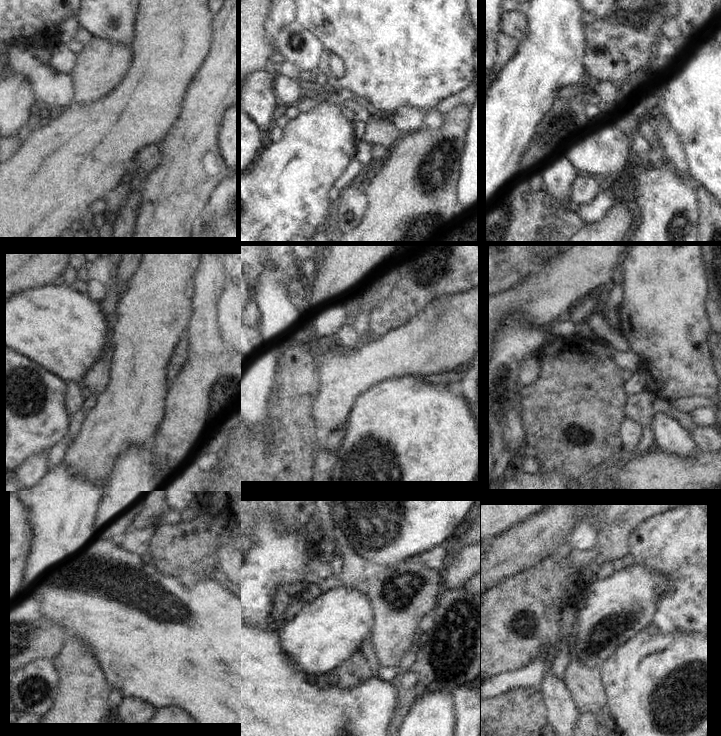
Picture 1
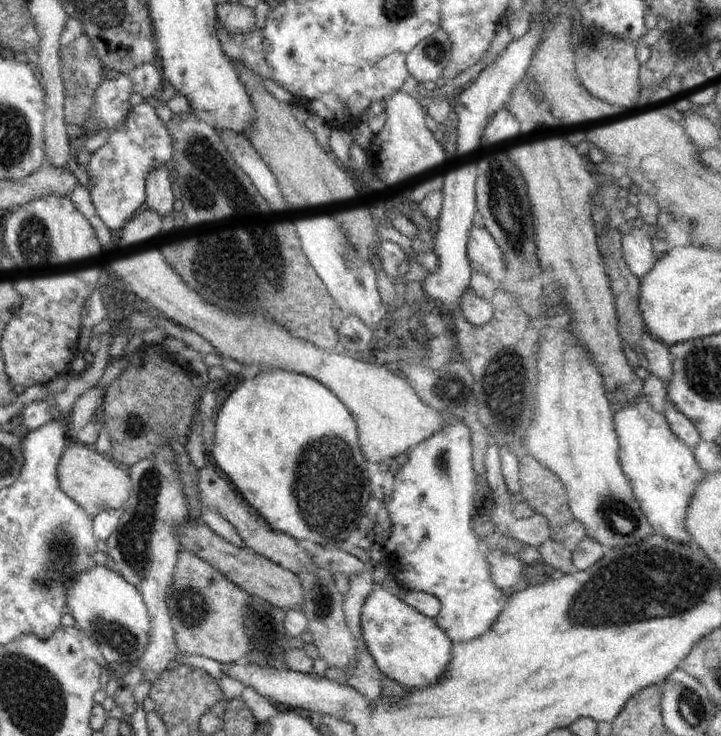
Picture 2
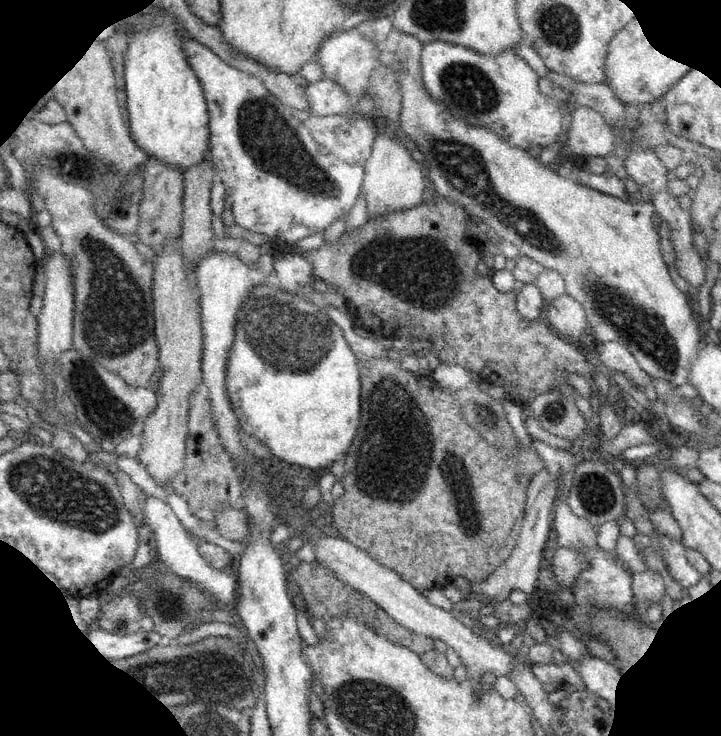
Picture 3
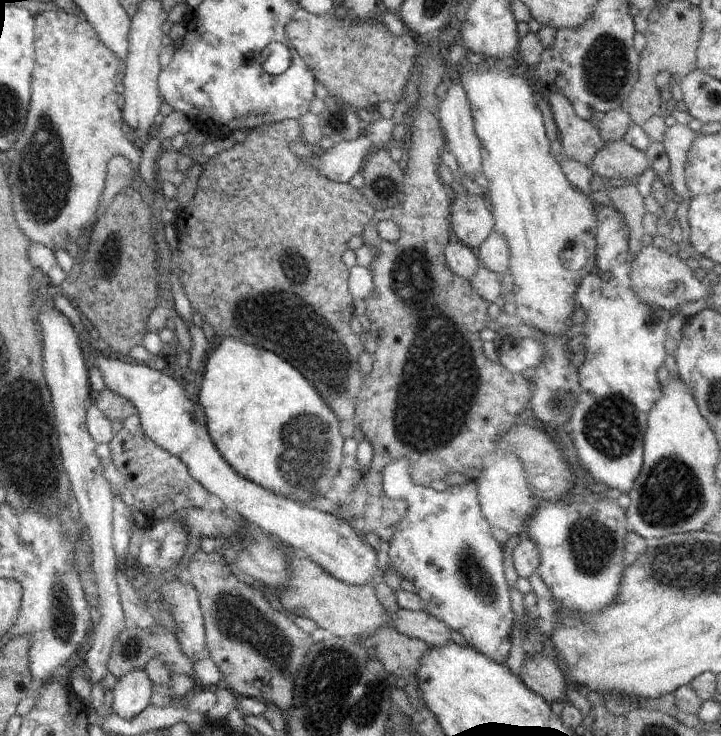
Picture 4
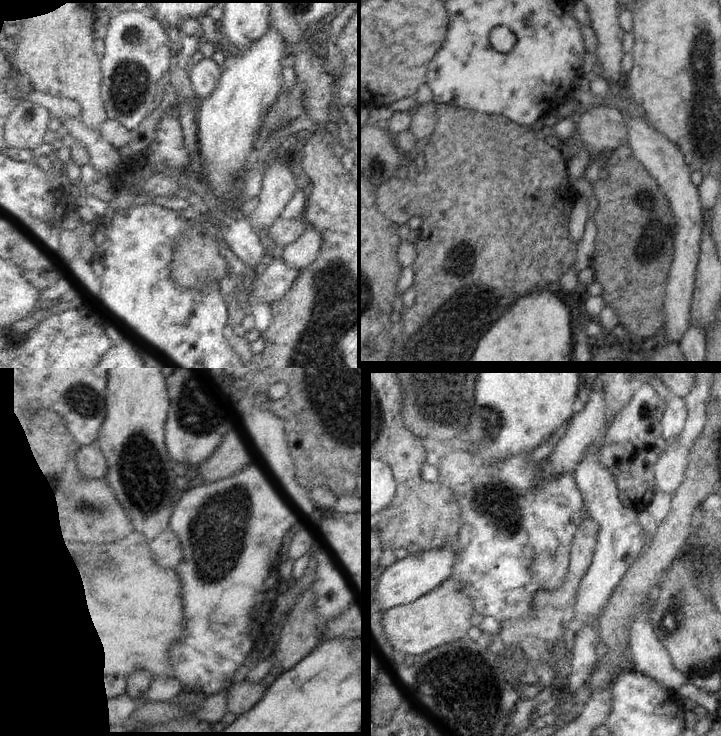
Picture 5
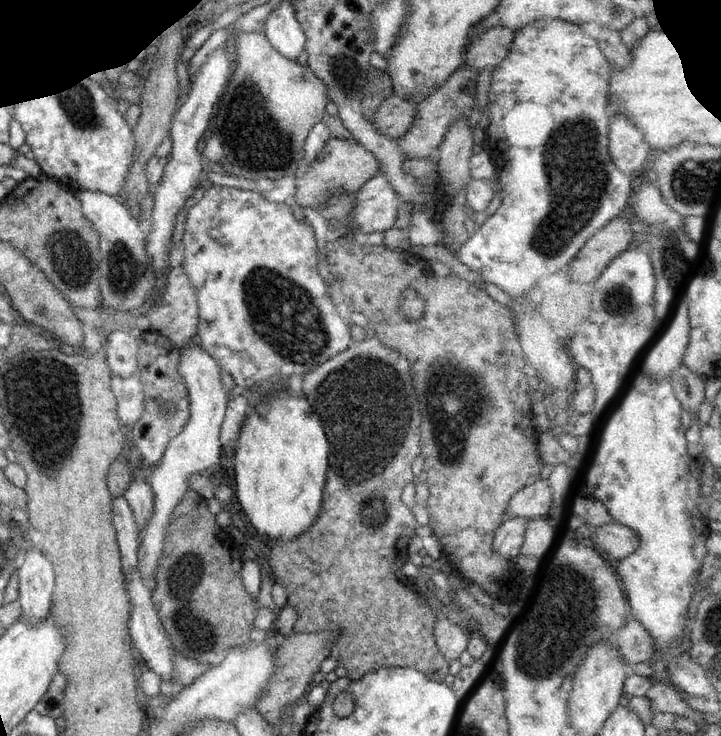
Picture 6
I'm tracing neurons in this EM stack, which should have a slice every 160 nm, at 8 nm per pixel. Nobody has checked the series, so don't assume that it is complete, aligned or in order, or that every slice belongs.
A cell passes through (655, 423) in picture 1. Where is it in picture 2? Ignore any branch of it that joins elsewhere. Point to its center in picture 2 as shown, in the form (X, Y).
(24, 544)

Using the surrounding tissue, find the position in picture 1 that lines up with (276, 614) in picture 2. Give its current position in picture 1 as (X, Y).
(436, 626)

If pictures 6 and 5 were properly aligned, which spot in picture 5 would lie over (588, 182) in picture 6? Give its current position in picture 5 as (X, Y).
(201, 531)

